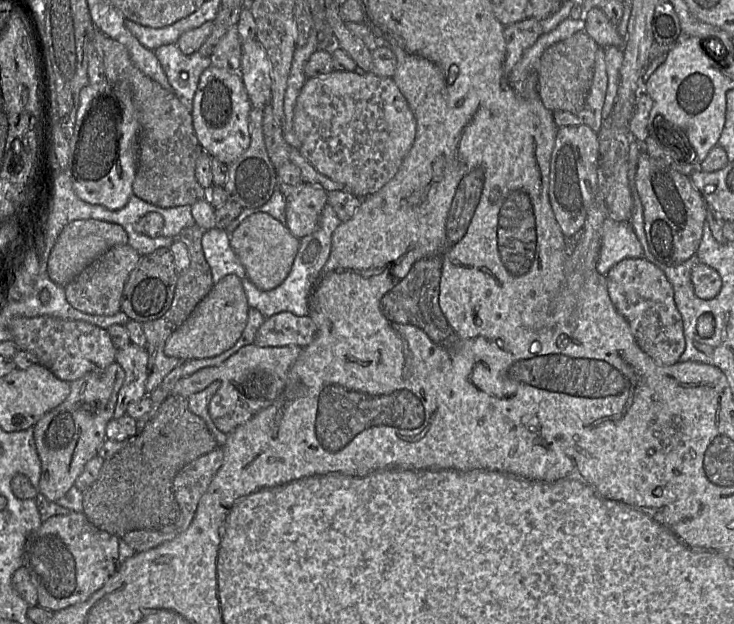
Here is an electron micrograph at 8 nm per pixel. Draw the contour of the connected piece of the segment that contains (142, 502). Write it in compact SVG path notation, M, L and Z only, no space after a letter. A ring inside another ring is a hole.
M170 394L147 426L113 457L104 460L98 478L83 493L83 514L96 528L118 538L135 530L164 530L166 534L177 537L184 528L176 525L179 521L179 506L173 493L173 480L185 465L217 447L217 442L205 422L190 411L187 398Z

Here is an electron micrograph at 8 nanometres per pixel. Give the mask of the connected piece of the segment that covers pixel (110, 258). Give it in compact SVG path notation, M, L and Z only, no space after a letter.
M129 244L118 245L96 258L65 288L67 301L75 309L100 316L113 316L121 311L124 285L141 255Z

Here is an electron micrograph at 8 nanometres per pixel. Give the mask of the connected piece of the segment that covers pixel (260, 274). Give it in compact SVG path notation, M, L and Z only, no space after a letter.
M264 212L248 216L230 234L230 245L243 264L248 278L258 289L264 291L278 287L287 278L299 242L286 225Z

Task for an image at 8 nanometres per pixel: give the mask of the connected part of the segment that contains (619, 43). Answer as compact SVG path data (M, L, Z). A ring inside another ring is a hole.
M600 7L585 11L585 32L600 46L625 48L625 37L618 32Z

